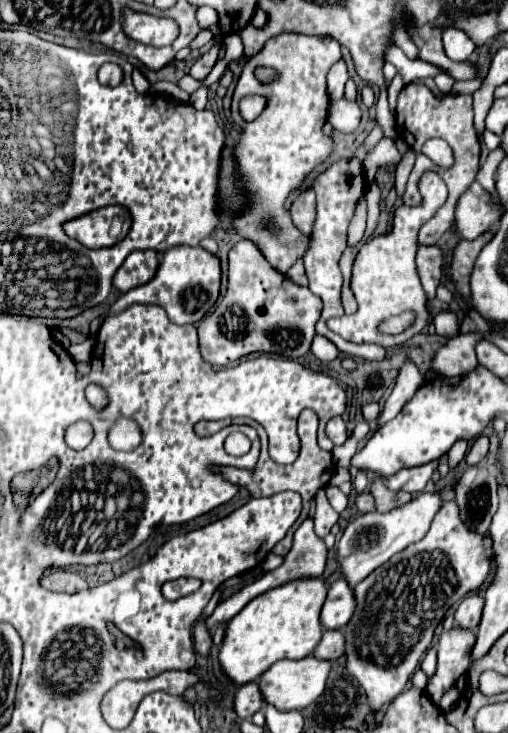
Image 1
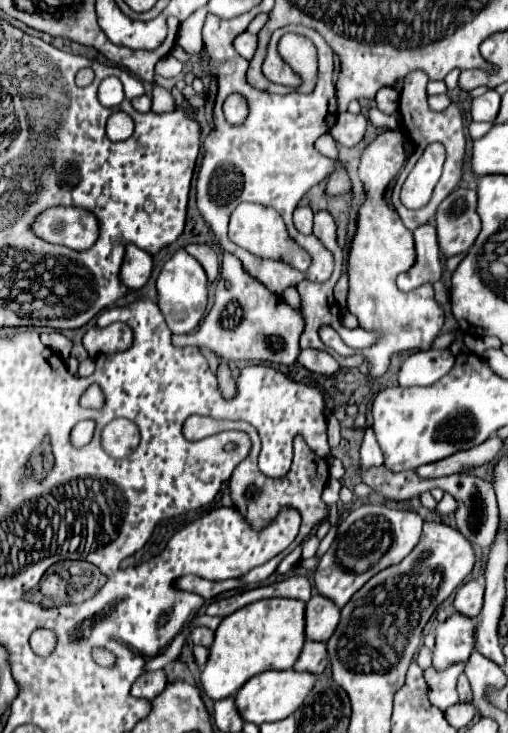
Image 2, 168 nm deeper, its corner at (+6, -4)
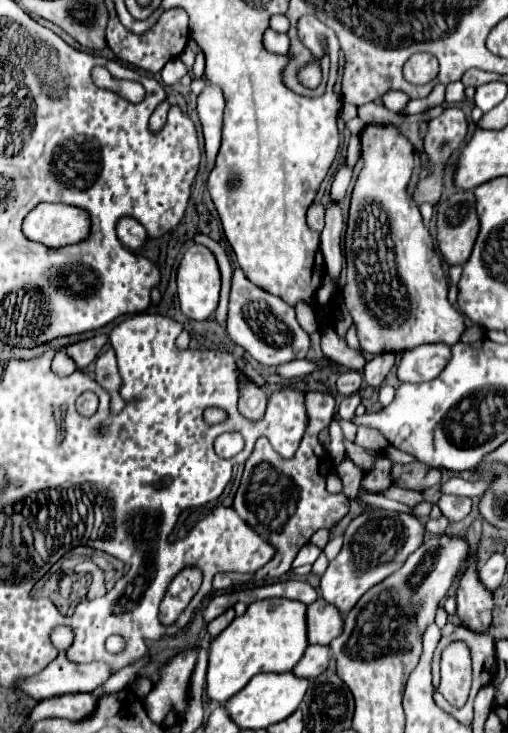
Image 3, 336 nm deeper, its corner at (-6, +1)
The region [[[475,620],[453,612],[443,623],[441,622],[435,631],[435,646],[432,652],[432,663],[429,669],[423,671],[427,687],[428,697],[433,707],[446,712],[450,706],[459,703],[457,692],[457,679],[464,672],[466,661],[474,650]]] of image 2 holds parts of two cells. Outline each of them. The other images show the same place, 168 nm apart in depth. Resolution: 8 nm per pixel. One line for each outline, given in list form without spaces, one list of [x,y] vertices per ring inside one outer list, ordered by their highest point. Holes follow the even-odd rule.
[[[453,612],[451,616],[443,623],[441,622],[435,631],[435,646],[432,652],[431,667],[437,672],[448,669],[448,666],[457,664],[466,664],[468,658],[474,650],[475,620],[461,615],[459,612]]]
[[[457,664],[448,666],[448,669],[442,672],[437,672],[432,667],[423,671],[428,697],[433,707],[446,712],[450,706],[459,703],[457,679],[464,672],[464,668],[465,664]]]

